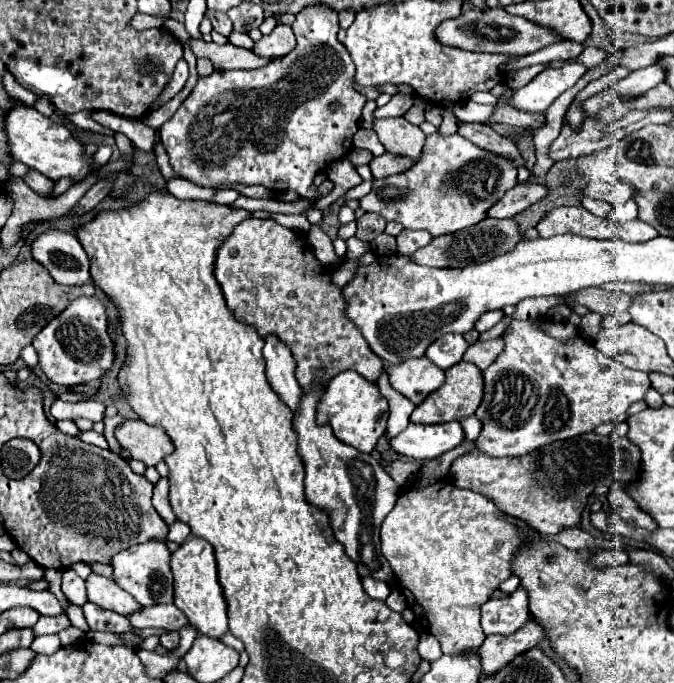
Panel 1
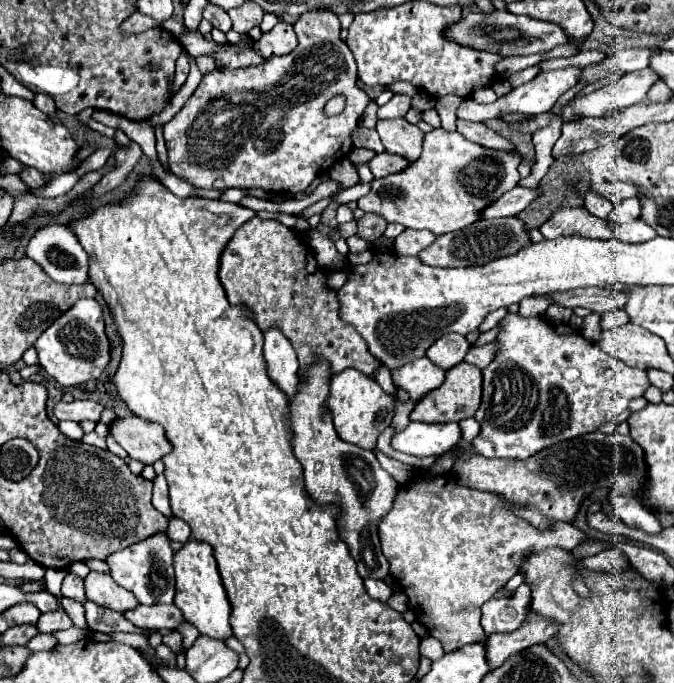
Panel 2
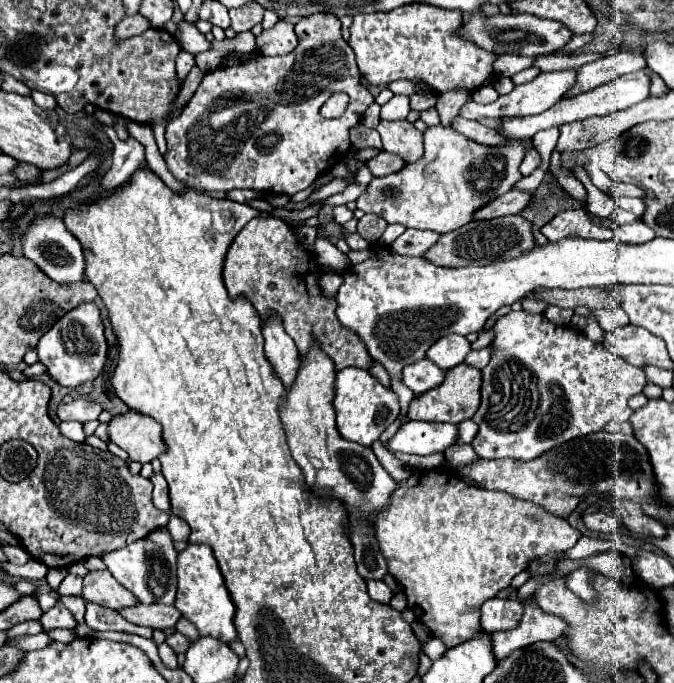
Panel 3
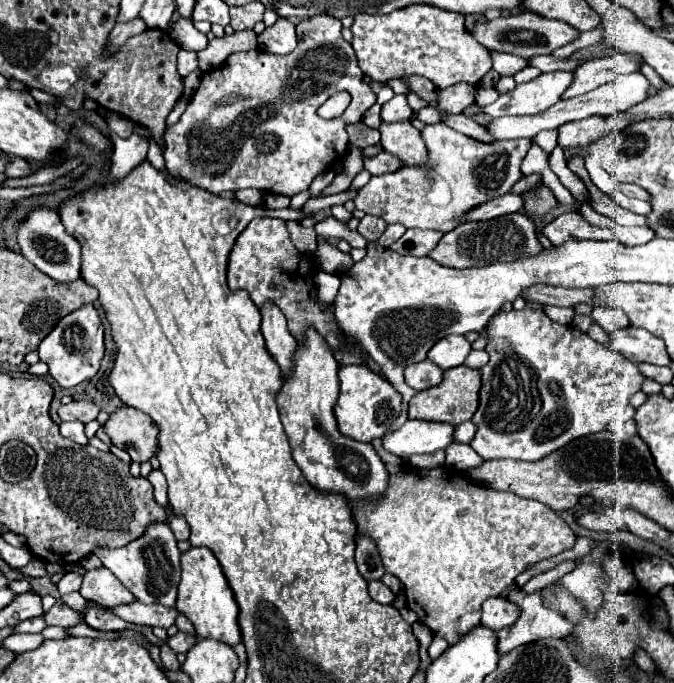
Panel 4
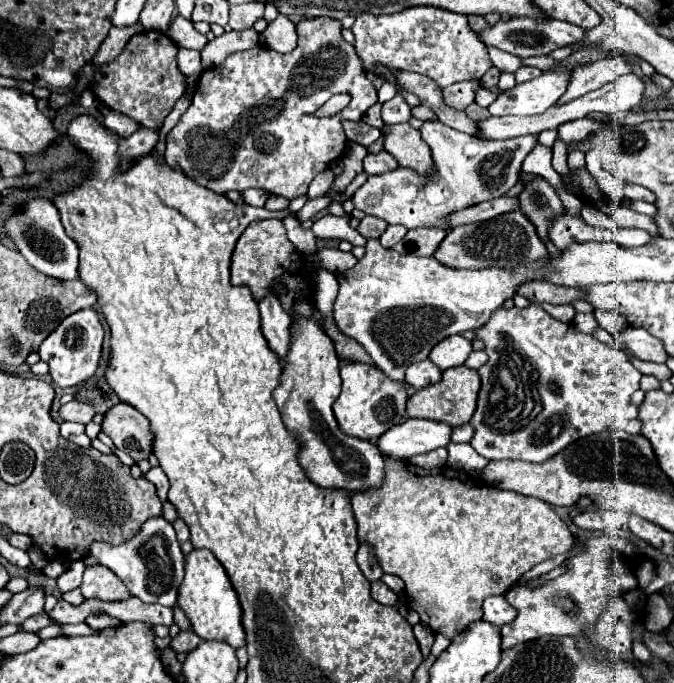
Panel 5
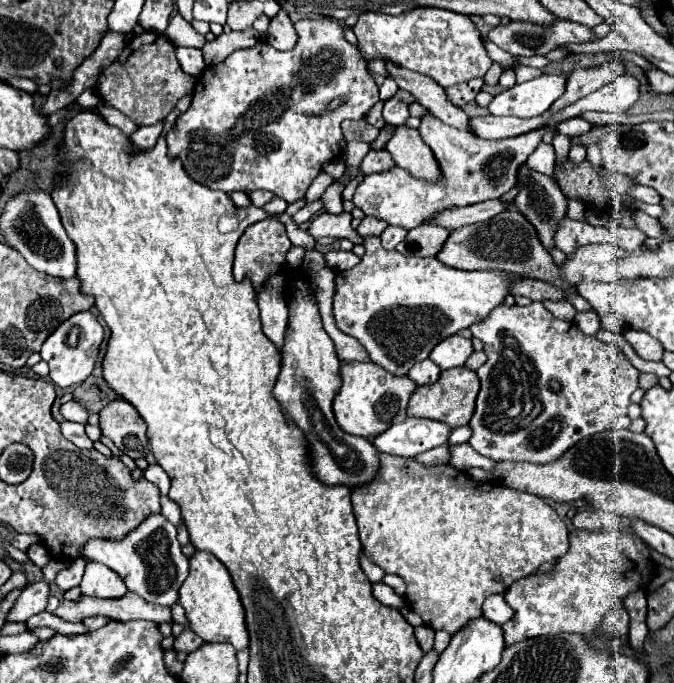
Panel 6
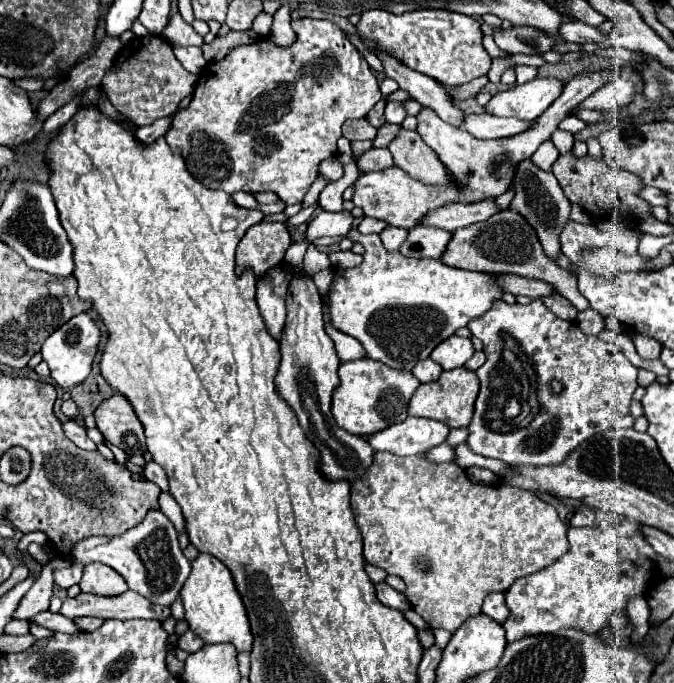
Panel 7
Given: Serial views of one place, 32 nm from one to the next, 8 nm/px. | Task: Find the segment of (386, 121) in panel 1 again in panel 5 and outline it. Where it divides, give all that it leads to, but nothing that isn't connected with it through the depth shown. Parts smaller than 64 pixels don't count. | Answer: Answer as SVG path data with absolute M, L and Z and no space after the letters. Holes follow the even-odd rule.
M394 124L384 126L386 134L384 148L398 160L398 166L410 168L416 174L428 178L434 172L434 160L428 144L420 138L420 132L410 124Z

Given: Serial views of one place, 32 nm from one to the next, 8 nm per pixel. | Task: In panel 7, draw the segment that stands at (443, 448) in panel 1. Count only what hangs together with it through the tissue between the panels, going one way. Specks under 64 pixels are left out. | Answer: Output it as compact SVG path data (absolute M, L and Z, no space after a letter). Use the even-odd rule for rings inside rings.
M406 418L400 424L370 434L366 440L374 452L388 450L398 456L414 456L442 444L448 432L450 428L442 422L430 418Z

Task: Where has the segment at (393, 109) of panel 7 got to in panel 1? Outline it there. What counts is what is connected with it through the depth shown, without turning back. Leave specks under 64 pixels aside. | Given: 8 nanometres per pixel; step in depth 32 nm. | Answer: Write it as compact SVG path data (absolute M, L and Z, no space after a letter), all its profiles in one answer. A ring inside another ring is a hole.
M394 94L392 100L382 106L382 108L376 108L374 110L374 116L376 118L394 118L394 116L404 116L404 112L412 106L412 96L406 96L406 94Z

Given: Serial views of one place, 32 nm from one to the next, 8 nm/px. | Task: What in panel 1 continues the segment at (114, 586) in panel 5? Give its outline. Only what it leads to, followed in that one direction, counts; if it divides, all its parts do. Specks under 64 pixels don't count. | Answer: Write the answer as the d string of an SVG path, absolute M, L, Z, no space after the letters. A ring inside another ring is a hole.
M90 574L86 580L86 590L88 590L88 600L120 612L122 616L126 616L128 612L136 612L136 608L140 608L140 604L134 600L134 596L130 596L126 590L122 590L114 580L100 576L100 574Z

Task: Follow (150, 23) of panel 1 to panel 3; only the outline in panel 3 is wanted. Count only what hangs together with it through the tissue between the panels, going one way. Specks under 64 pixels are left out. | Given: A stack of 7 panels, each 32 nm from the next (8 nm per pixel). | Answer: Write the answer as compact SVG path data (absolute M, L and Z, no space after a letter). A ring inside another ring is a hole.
M136 14L136 16L132 16L132 18L124 18L124 20L120 20L120 24L116 26L114 38L122 42L122 40L126 40L126 38L130 38L130 36L142 34L142 32L148 30L148 28L150 28L148 20L144 20L144 16L140 16L140 14Z

